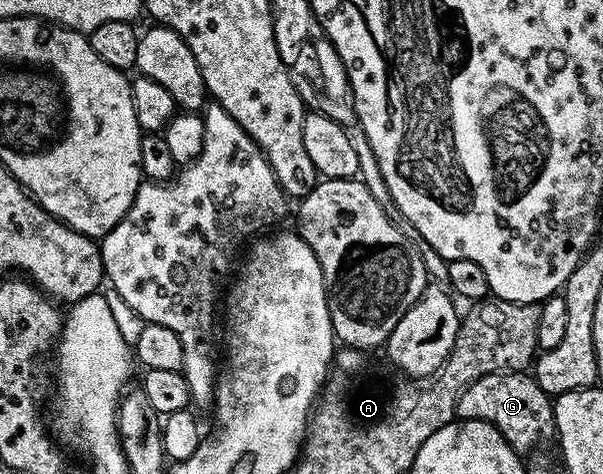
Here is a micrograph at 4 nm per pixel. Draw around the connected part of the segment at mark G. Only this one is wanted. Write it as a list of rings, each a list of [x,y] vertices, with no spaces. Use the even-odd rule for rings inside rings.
[[[524,371],[487,373],[482,379],[474,379],[456,400],[456,417],[461,421],[490,423],[510,443],[512,450],[521,455],[539,450],[551,437],[553,440],[557,436],[553,398],[538,387],[535,376]]]

